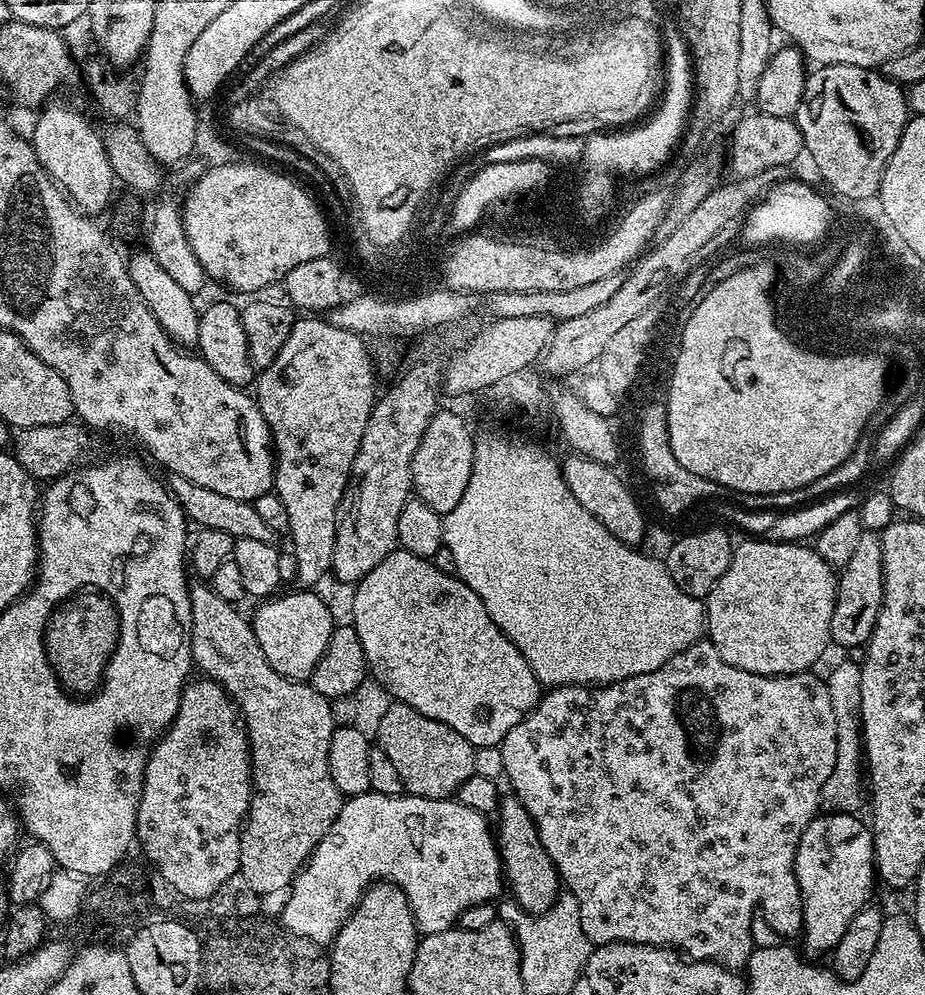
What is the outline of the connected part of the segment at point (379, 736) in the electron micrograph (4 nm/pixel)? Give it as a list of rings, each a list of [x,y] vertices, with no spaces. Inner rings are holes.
[[[392,702],[374,736],[378,746],[390,754],[390,762],[394,762],[394,767],[398,769],[407,795],[446,800],[455,797],[466,778],[477,775],[477,748],[466,742],[458,730],[434,718],[426,718],[426,714],[414,710],[414,706]]]

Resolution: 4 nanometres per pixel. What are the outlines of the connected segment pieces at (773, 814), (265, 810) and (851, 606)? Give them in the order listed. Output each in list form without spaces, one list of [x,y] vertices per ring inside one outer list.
[[[701,638],[701,639],[698,639],[698,640],[695,640],[695,641],[694,641],[694,642],[693,642],[693,643],[692,643],[692,644],[691,644],[691,645],[690,645],[690,646],[686,646],[686,650],[682,650],[682,651],[681,651],[681,652],[679,652],[679,653],[678,653],[678,654],[674,654],[674,658],[670,658],[670,659],[669,659],[669,660],[667,660],[667,662],[666,662],[666,663],[665,663],[665,664],[663,664],[663,665],[662,665],[662,666],[658,666],[658,670],[650,670],[650,674],[634,674],[634,678],[626,678],[626,679],[625,679],[625,680],[623,680],[623,681],[622,681],[622,682],[618,682],[618,683],[617,683],[617,684],[606,684],[606,685],[603,685],[603,686],[581,686],[581,685],[579,685],[579,684],[567,684],[567,685],[566,685],[566,686],[562,686],[562,687],[561,687],[561,688],[554,688],[554,689],[551,689],[551,690],[548,690],[548,691],[545,691],[545,692],[544,692],[544,693],[543,693],[543,695],[541,695],[541,698],[540,698],[540,701],[538,701],[538,702],[537,702],[537,703],[536,703],[536,707],[535,707],[535,708],[533,708],[533,709],[532,709],[532,711],[531,711],[531,712],[529,712],[529,714],[528,714],[528,716],[527,716],[527,717],[526,717],[526,718],[522,718],[522,722],[518,722],[518,726],[514,726],[514,730],[510,730],[510,734],[506,734],[506,738],[505,738],[505,739],[504,739],[504,740],[503,740],[503,742],[502,742],[502,743],[501,743],[501,744],[499,744],[499,745],[498,745],[498,753],[499,753],[499,752],[500,752],[500,764],[501,764],[501,766],[502,766],[502,767],[504,767],[504,776],[505,776],[505,778],[506,778],[506,779],[508,779],[508,784],[509,784],[509,786],[510,786],[510,787],[512,787],[512,792],[511,792],[511,795],[512,795],[512,796],[513,796],[513,797],[515,797],[515,799],[517,799],[517,800],[520,800],[520,801],[521,801],[521,802],[522,802],[522,806],[526,806],[526,810],[527,810],[527,811],[528,811],[528,813],[529,813],[529,814],[530,814],[530,818],[531,818],[531,819],[532,819],[532,821],[533,821],[533,822],[534,822],[534,826],[535,826],[535,827],[536,827],[536,829],[537,829],[537,830],[538,830],[538,838],[539,838],[539,839],[540,839],[540,845],[542,845],[542,846],[543,846],[543,847],[544,847],[544,849],[545,849],[545,850],[546,850],[546,854],[547,854],[547,855],[548,855],[548,857],[549,857],[549,858],[550,858],[550,862],[554,862],[554,866],[555,866],[555,867],[556,867],[556,873],[558,873],[558,875],[560,875],[560,883],[561,883],[561,885],[563,885],[563,887],[564,887],[564,888],[565,888],[565,889],[567,889],[567,891],[569,891],[569,892],[572,892],[572,893],[573,893],[573,894],[574,894],[574,898],[578,898],[578,906],[579,906],[579,907],[580,907],[580,917],[581,917],[581,918],[582,918],[582,934],[586,934],[586,938],[587,938],[587,939],[588,939],[588,940],[589,940],[589,941],[590,941],[590,943],[592,943],[592,945],[593,945],[593,946],[599,946],[599,945],[602,945],[602,944],[617,944],[617,943],[618,943],[618,942],[630,942],[630,943],[631,943],[631,944],[649,944],[649,945],[650,945],[650,946],[658,946],[658,947],[659,947],[659,948],[673,948],[673,949],[676,949],[676,950],[679,950],[679,951],[680,951],[680,952],[681,952],[681,953],[683,953],[683,955],[684,955],[684,956],[685,956],[685,957],[687,957],[687,959],[690,959],[690,960],[711,960],[711,961],[712,961],[712,963],[714,963],[714,964],[721,964],[721,965],[722,965],[722,966],[723,966],[723,968],[730,968],[730,969],[733,969],[733,970],[740,970],[740,969],[743,969],[743,968],[744,968],[744,967],[745,967],[745,965],[747,965],[747,963],[748,963],[748,959],[749,959],[749,958],[750,958],[750,954],[751,954],[751,953],[752,953],[752,949],[753,949],[753,947],[754,947],[754,941],[752,941],[752,923],[754,923],[754,922],[755,922],[755,920],[756,920],[756,915],[758,915],[758,914],[759,914],[759,912],[760,912],[760,916],[761,916],[761,918],[762,918],[762,919],[764,919],[764,924],[765,924],[765,926],[766,926],[766,927],[768,927],[768,928],[769,928],[769,930],[770,930],[770,931],[772,931],[772,932],[777,932],[777,934],[778,934],[778,935],[780,935],[780,936],[777,936],[777,937],[780,937],[780,938],[788,938],[788,937],[784,937],[784,936],[796,936],[796,937],[799,937],[799,936],[800,936],[800,935],[801,935],[801,933],[803,933],[803,931],[804,931],[804,915],[803,915],[803,914],[802,914],[802,894],[801,894],[801,893],[800,893],[800,887],[799,887],[799,886],[798,886],[798,882],[797,882],[797,881],[796,881],[796,851],[797,851],[797,850],[798,850],[798,842],[799,842],[799,841],[800,841],[800,839],[801,839],[801,838],[802,838],[802,834],[803,834],[803,833],[804,833],[804,831],[805,831],[805,830],[806,830],[806,826],[807,826],[807,825],[808,825],[808,824],[809,824],[809,822],[810,822],[810,821],[812,821],[812,820],[813,820],[813,818],[814,818],[814,817],[816,817],[816,815],[817,815],[817,814],[818,814],[818,813],[819,813],[819,812],[820,812],[820,811],[821,811],[821,808],[822,808],[822,793],[823,793],[823,790],[824,790],[824,787],[825,787],[825,786],[826,786],[826,778],[830,778],[830,774],[831,774],[831,773],[832,773],[832,771],[833,771],[833,770],[834,770],[834,766],[835,766],[835,765],[836,765],[836,755],[837,755],[837,754],[838,754],[838,734],[837,734],[837,733],[836,733],[836,719],[835,719],[835,718],[834,718],[834,706],[833,706],[833,705],[832,705],[832,703],[831,703],[831,702],[830,702],[830,694],[829,694],[829,693],[828,693],[828,686],[827,686],[827,683],[825,683],[825,681],[824,681],[824,680],[823,680],[823,679],[821,679],[821,677],[820,677],[820,680],[819,680],[819,678],[818,678],[818,677],[816,677],[816,676],[812,676],[812,675],[816,675],[816,674],[813,674],[813,673],[812,673],[812,672],[811,672],[811,671],[806,671],[806,672],[799,672],[799,673],[798,673],[798,674],[790,674],[790,675],[789,675],[789,676],[763,676],[763,675],[762,675],[762,674],[750,674],[750,673],[749,673],[749,672],[747,672],[747,671],[746,671],[746,670],[738,670],[738,666],[730,666],[730,662],[722,662],[722,654],[718,654],[718,650],[717,650],[717,649],[716,649],[716,648],[715,648],[715,646],[713,646],[713,644],[712,644],[712,641],[711,641],[711,640],[709,640],[709,639],[707,639],[707,638]]]
[[[196,582],[191,585],[193,665],[197,669],[201,668],[204,671],[201,673],[207,679],[220,683],[224,691],[235,700],[236,707],[240,709],[240,716],[244,719],[244,729],[248,732],[248,750],[252,754],[252,801],[248,807],[248,815],[245,816],[240,830],[239,873],[244,876],[246,882],[250,882],[254,890],[261,894],[267,894],[267,892],[276,892],[279,888],[287,889],[291,885],[296,878],[296,873],[304,867],[304,863],[307,862],[312,851],[318,846],[318,842],[322,842],[326,830],[330,830],[334,818],[338,818],[342,797],[338,786],[334,786],[334,778],[330,778],[330,766],[328,765],[330,762],[330,738],[337,725],[334,717],[332,717],[331,700],[327,700],[325,696],[318,694],[318,690],[314,690],[311,683],[286,678],[282,674],[278,674],[278,670],[274,670],[274,666],[270,666],[270,662],[266,662],[266,654],[262,654],[262,646],[258,646],[258,638],[254,638],[254,630],[249,617],[247,615],[243,616],[238,609],[239,607],[236,604],[226,602],[226,598],[218,598],[218,594],[214,594],[214,590],[207,583]]]
[[[865,530],[855,553],[850,557],[850,562],[846,562],[846,566],[838,572],[834,618],[830,618],[832,644],[840,648],[863,649],[874,634],[874,626],[878,622],[883,601],[884,567],[880,532]]]

